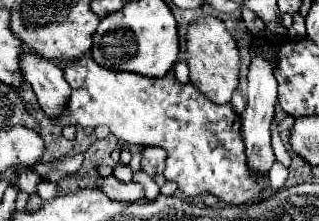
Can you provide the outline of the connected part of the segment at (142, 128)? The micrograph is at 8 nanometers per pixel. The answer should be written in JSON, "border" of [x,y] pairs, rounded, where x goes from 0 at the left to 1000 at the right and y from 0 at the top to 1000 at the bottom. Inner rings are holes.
{"border":[[[260,258],[229,276],[216,303],[204,303],[204,357],[216,367],[229,421],[197,529],[172,538],[185,575],[241,566],[241,575],[292,584],[304,566],[335,566],[348,602],[392,647],[442,656],[442,665],[511,665],[524,683],[524,765],[511,792],[524,819],[555,828],[561,864],[580,891],[661,873],[712,928],[762,928],[812,891],[812,873],[843,846],[843,801],[799,792],[774,747],[768,647],[755,620],[755,538],[724,493],[724,475],[668,475],[668,457],[655,457],[599,376],[567,385],[549,357],[542,321],[530,321],[505,357],[461,357],[417,330],[317,312],[285,258]]]}

